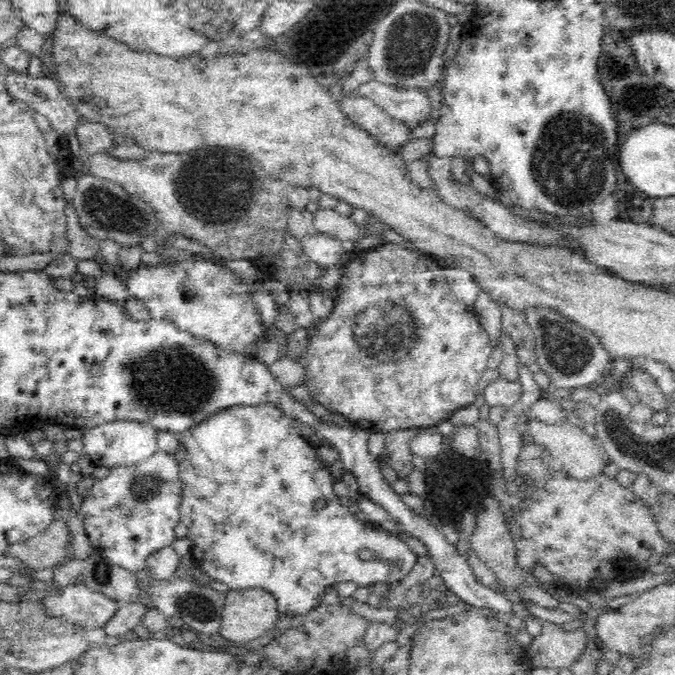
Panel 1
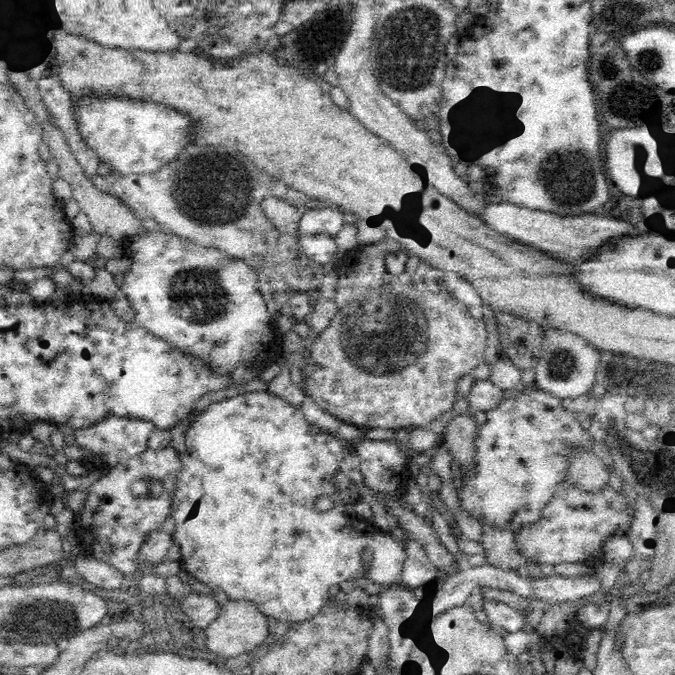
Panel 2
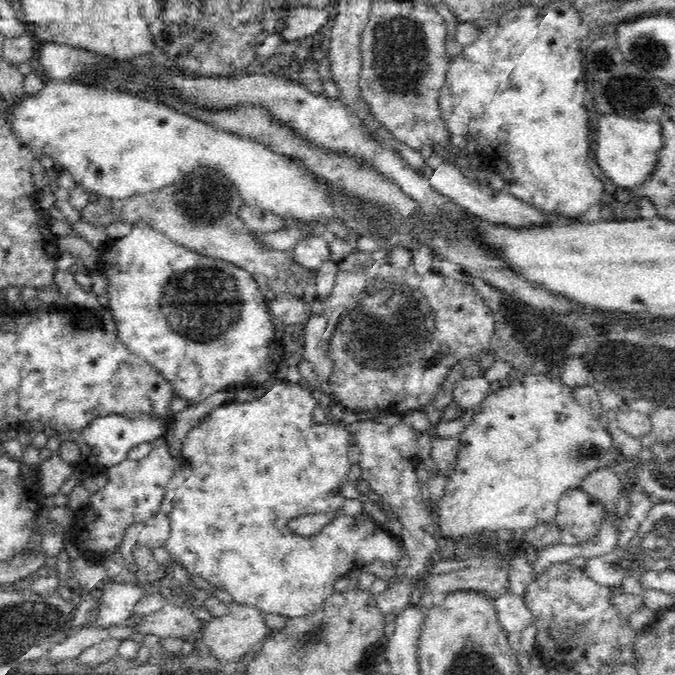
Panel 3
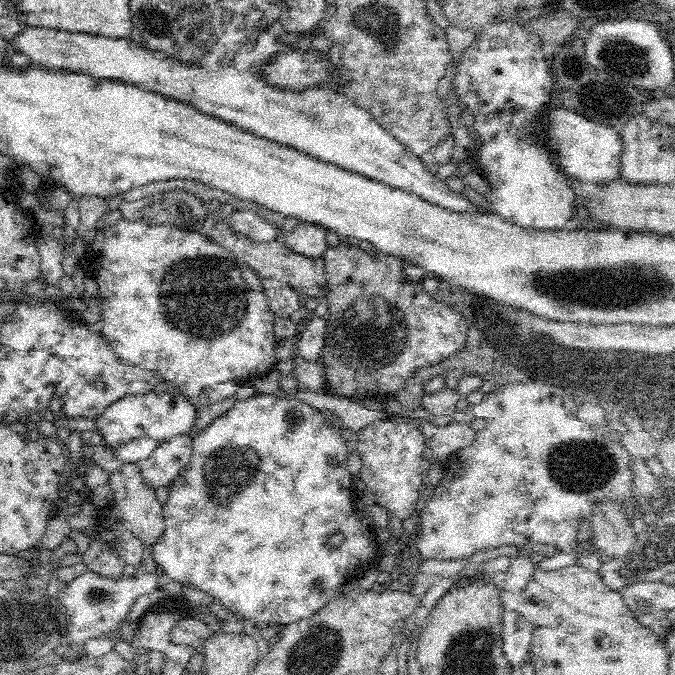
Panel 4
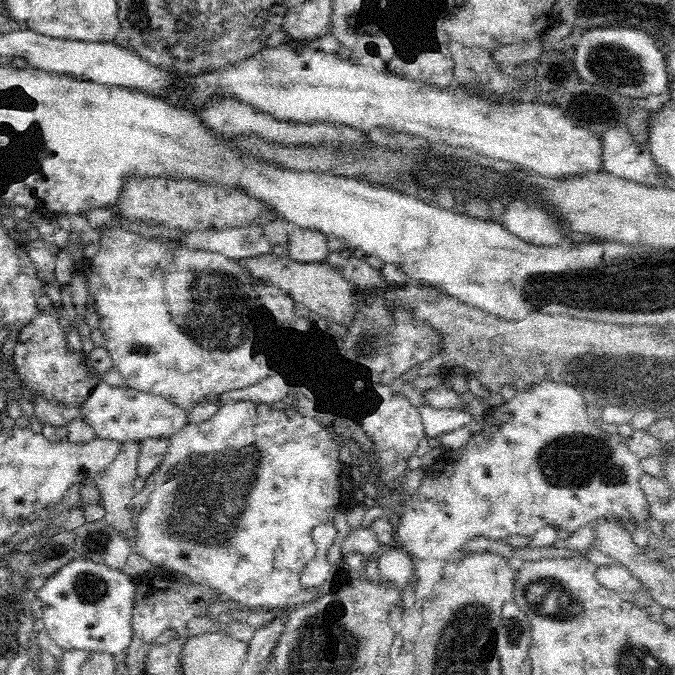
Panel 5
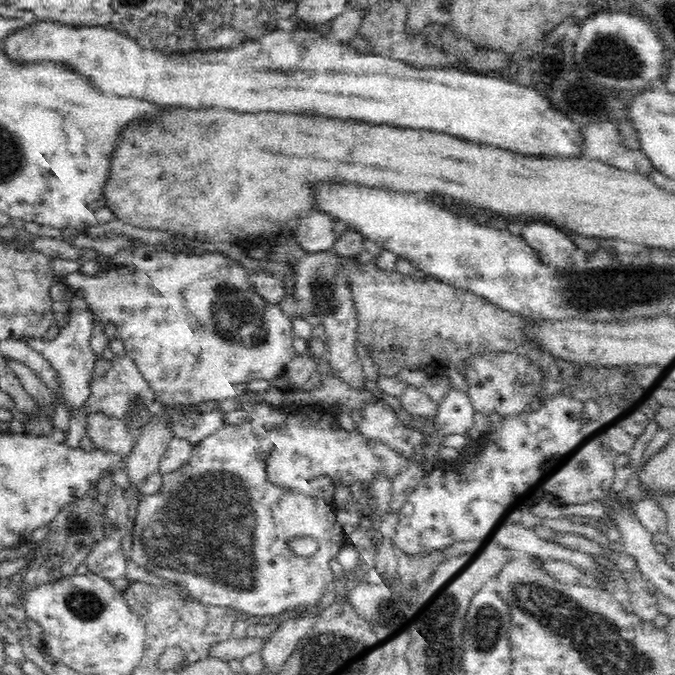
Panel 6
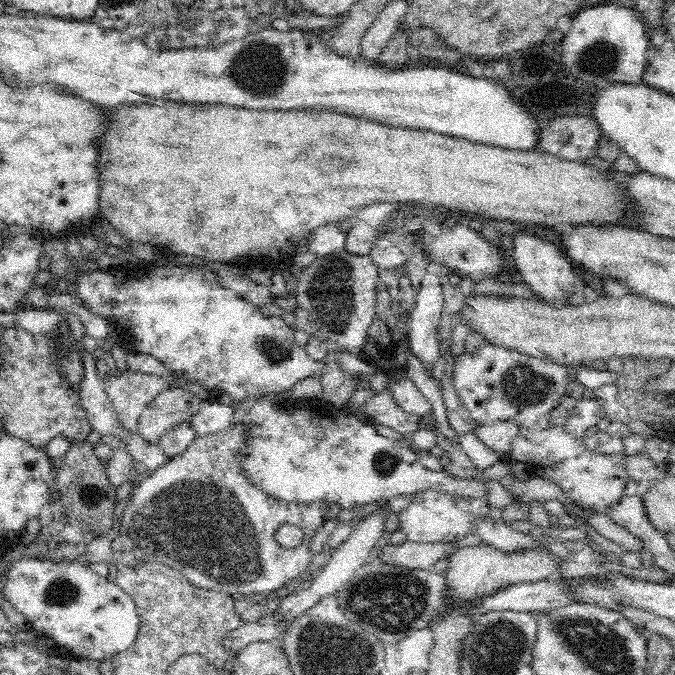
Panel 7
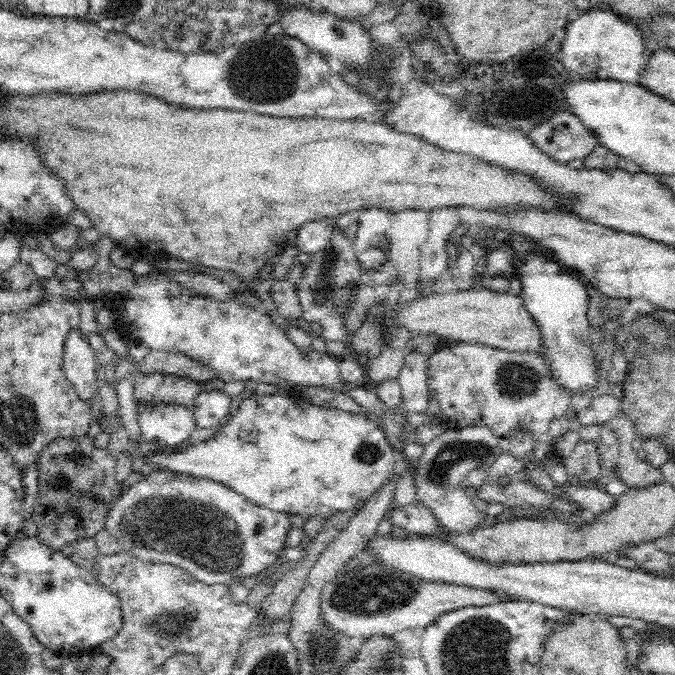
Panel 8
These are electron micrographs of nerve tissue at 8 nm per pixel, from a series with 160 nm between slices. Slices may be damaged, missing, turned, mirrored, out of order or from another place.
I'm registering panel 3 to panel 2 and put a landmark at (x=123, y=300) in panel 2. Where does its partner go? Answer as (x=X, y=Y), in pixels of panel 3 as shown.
(x=117, y=308)

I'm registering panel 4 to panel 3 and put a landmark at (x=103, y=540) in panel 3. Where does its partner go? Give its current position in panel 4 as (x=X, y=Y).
(x=120, y=534)

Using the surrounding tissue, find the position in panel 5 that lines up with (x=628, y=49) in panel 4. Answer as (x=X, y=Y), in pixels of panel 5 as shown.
(x=629, y=56)

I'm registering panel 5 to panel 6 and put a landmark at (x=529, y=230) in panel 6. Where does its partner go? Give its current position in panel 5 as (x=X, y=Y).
(x=518, y=235)

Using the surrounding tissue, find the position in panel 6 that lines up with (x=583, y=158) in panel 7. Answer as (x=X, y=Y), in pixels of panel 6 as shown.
(x=591, y=161)

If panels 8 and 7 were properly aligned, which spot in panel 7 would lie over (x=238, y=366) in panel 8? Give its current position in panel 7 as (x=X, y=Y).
(x=246, y=370)

